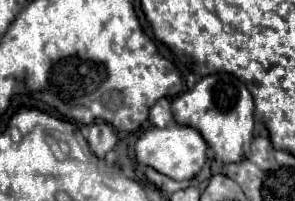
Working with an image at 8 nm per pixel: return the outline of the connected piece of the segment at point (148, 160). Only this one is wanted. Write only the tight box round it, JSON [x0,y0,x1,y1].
[134,124,206,180]

